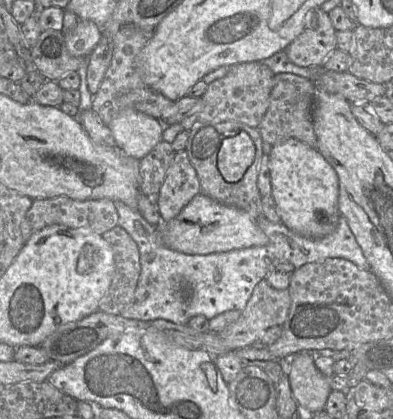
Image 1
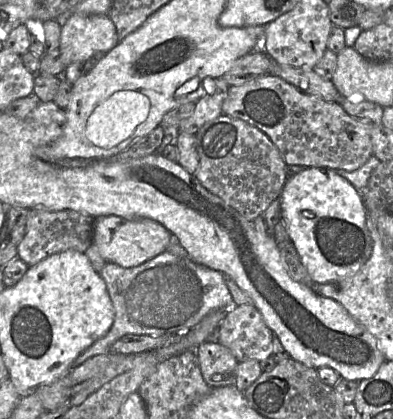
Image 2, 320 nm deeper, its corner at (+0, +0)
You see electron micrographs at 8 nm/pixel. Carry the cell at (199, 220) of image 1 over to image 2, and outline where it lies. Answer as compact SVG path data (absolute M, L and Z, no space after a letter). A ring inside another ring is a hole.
M117 215L95 219L93 244L107 261L130 268L154 258L167 250L172 233L161 223L150 218L126 219Z

